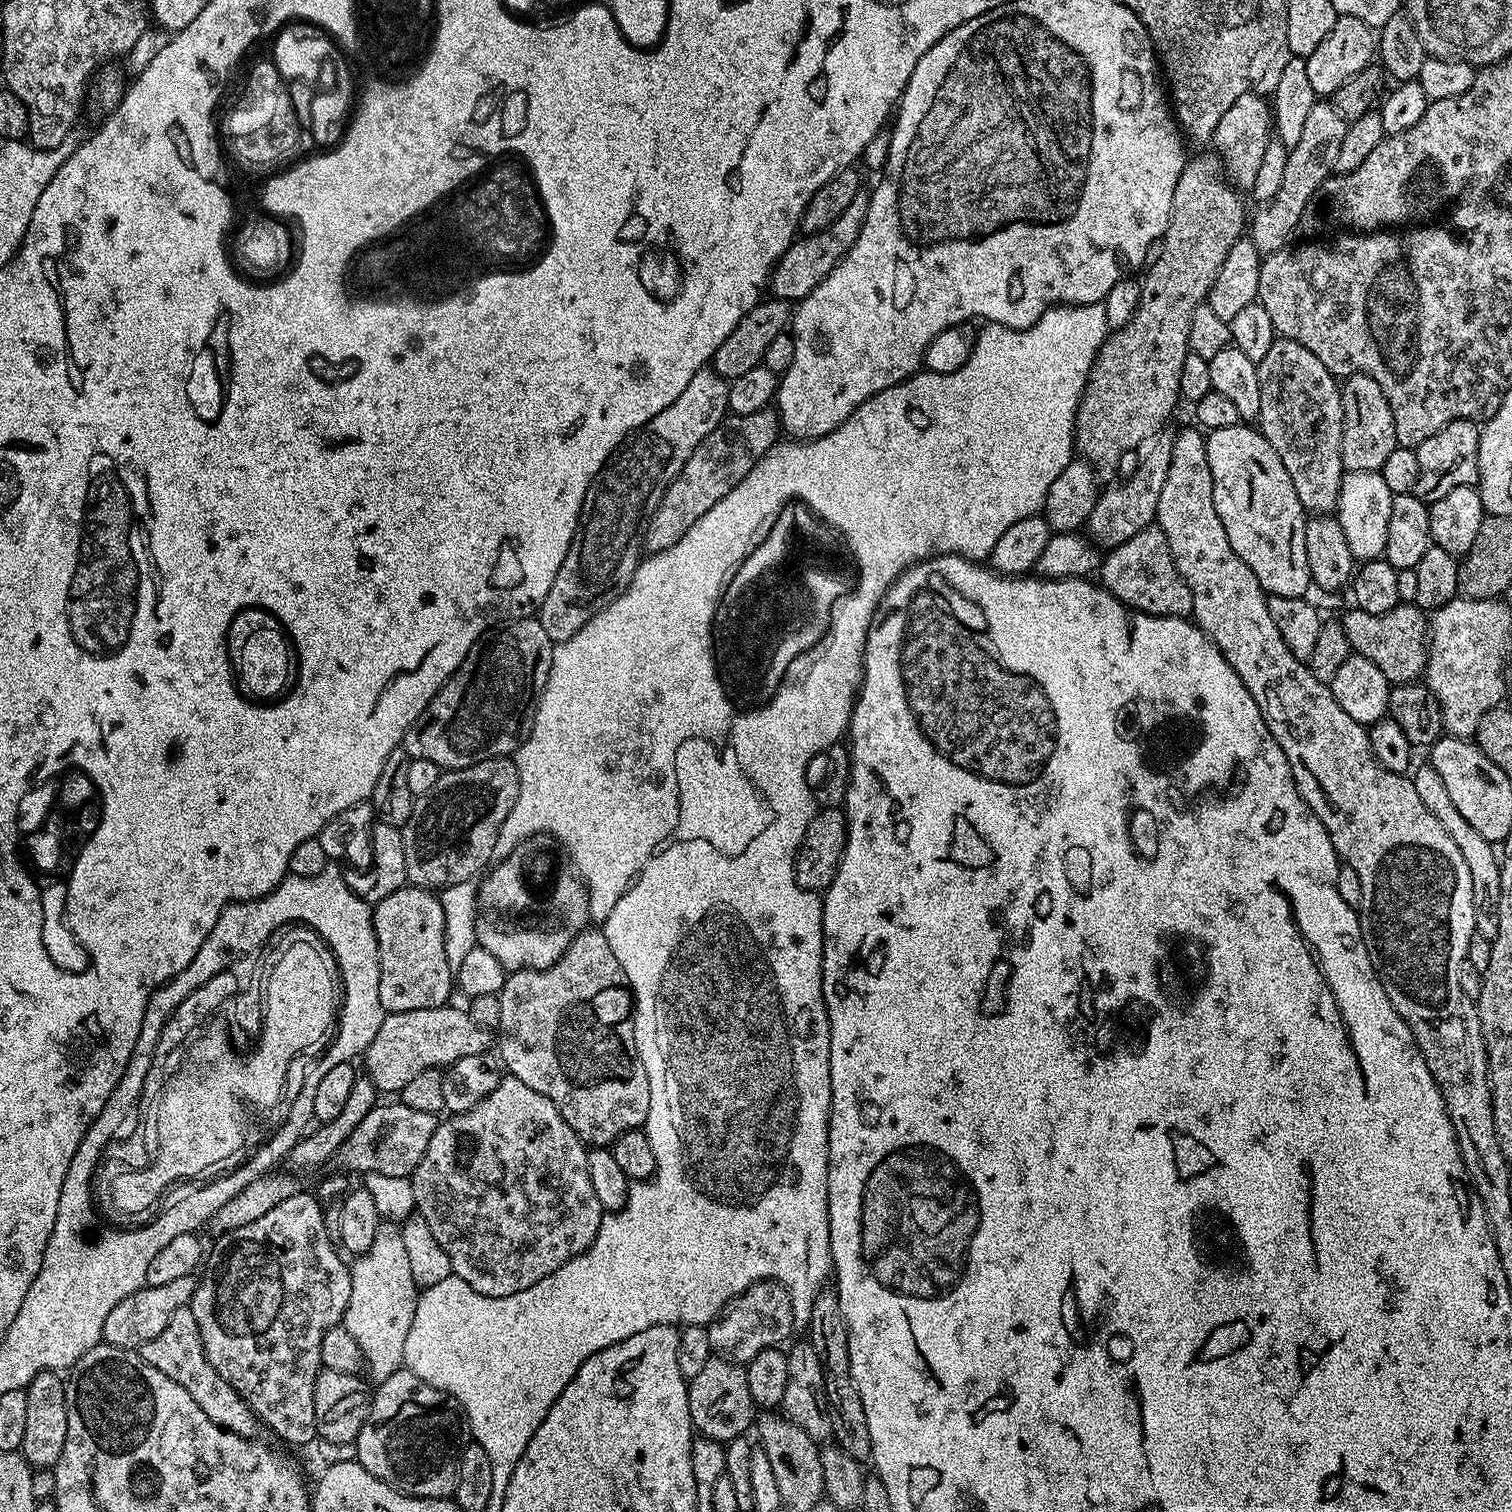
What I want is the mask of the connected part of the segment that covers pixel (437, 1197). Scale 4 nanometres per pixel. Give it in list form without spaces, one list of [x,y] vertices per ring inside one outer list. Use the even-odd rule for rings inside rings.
[[[505,1075],[498,1086],[478,1106],[474,1106],[465,1112],[457,1112],[441,1119],[434,1130],[434,1138],[430,1138],[430,1146],[426,1146],[426,1154],[422,1162],[411,1174],[411,1182],[414,1192],[415,1211],[426,1220],[434,1238],[438,1240],[438,1245],[442,1246],[452,1267],[451,1275],[462,1278],[466,1286],[478,1290],[478,1294],[483,1296],[493,1296],[502,1298],[510,1294],[518,1294],[534,1282],[542,1282],[550,1274],[554,1274],[566,1262],[570,1262],[576,1256],[581,1256],[594,1242],[594,1238],[600,1229],[600,1221],[604,1219],[606,1213],[598,1202],[598,1194],[594,1194],[594,1185],[590,1182],[590,1166],[588,1165],[589,1149],[584,1141],[570,1130],[570,1126],[558,1114],[554,1102],[538,1090],[530,1090],[526,1082],[518,1082],[518,1078]]]

